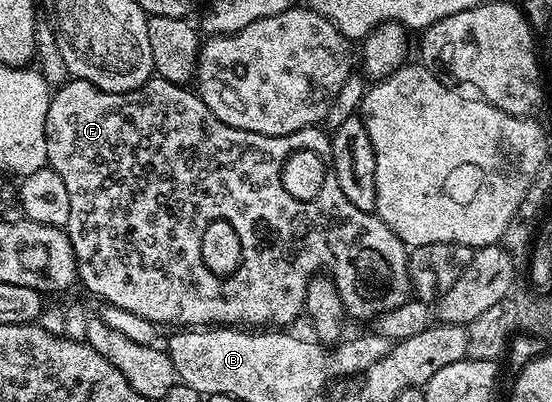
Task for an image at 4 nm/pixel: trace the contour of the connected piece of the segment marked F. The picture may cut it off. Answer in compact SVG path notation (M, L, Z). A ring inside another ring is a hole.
M154 78L148 84L135 88L132 92L102 92L95 84L87 80L71 80L60 88L54 89L47 115L47 163L59 173L65 182L69 194L69 214L66 227L69 229L71 244L75 247L75 258L80 265L87 268L100 268L103 272L83 272L77 276L78 283L84 284L95 296L100 296L107 304L120 308L123 312L132 312L143 320L152 320L155 324L179 324L175 326L274 326L283 328L289 325L304 311L306 291L310 279L319 273L328 275L334 282L344 311L351 317L361 320L374 319L384 312L407 302L412 295L411 278L407 274L407 261L409 252L407 246L401 241L376 213L359 216L353 204L344 200L337 202L323 202L316 200L309 203L300 203L287 192L285 184L285 165L293 151L293 138L287 135L263 135L256 132L246 132L240 128L230 128L221 122L205 106L203 99L194 91L186 92L184 85L171 80ZM289 209L289 216L283 228L283 212ZM223 219L231 226L241 244L240 264L233 274L227 277L218 277L205 266L201 255L202 243L198 241L199 232L206 232L211 222Z

